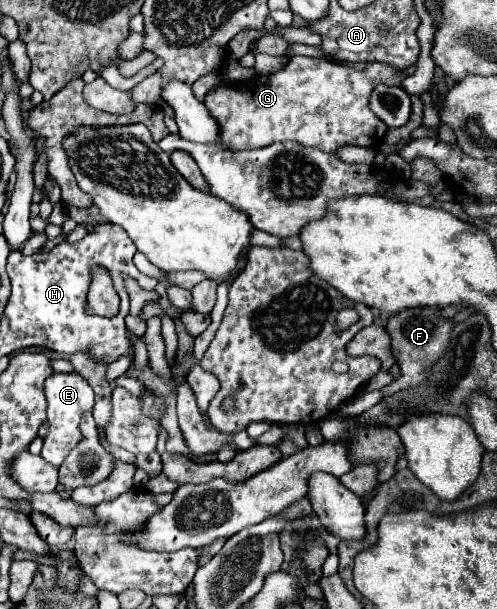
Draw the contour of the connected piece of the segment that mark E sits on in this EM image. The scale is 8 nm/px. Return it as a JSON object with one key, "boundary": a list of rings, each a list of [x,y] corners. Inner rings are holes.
{"boundary":[[[55,372],[45,382],[45,394],[47,394],[48,404],[47,419],[50,424],[47,436],[43,440],[41,456],[53,466],[61,466],[61,462],[67,458],[67,454],[73,450],[73,446],[77,446],[77,442],[81,440],[79,418],[83,412],[93,410],[93,390],[85,382],[85,378],[81,378],[79,374],[57,374]]]}

